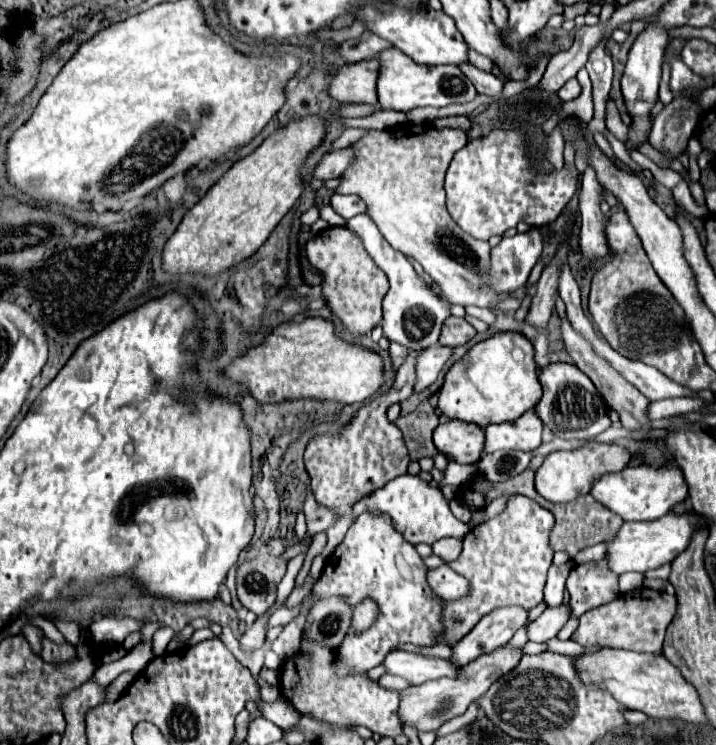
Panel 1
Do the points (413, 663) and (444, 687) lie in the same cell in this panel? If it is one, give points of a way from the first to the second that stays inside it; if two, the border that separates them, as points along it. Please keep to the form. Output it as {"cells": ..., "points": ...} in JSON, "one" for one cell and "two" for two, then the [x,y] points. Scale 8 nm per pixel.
{"cells":"two","points":[[410,686],[420,686],[421,684],[430,681],[435,681],[439,678],[444,677],[455,677],[456,673],[458,672],[458,669]]}

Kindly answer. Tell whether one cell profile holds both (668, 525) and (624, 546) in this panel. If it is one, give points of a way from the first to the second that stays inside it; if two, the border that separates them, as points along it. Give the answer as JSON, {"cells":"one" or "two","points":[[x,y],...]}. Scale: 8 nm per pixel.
{"cells":"one","points":[[653,544]]}

